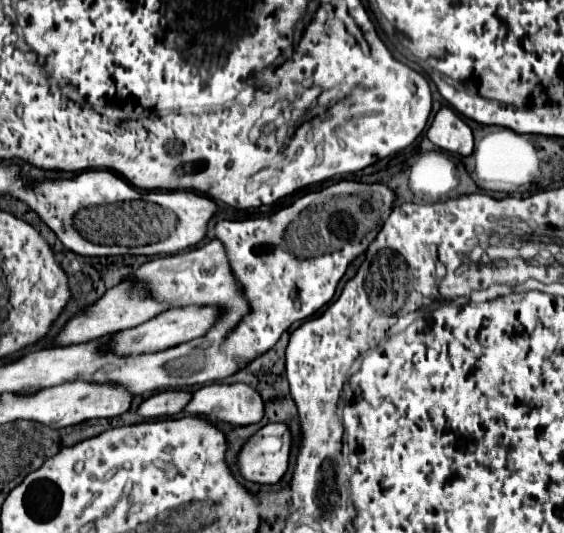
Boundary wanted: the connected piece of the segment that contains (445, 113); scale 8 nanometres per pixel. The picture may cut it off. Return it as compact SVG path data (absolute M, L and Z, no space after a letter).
M441 107L427 131L427 137L433 145L443 151L471 155L473 153L473 133L471 127L451 109Z

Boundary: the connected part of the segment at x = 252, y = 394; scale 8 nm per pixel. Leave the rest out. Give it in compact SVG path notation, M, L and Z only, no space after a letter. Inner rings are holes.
M205 385L197 389L183 409L189 415L203 415L211 421L231 425L253 425L263 417L259 393L247 385Z

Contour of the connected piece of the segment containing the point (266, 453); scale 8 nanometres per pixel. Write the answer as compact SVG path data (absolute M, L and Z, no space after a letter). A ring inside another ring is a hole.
M269 423L253 433L237 455L243 479L259 485L277 483L289 465L291 433L283 423Z

